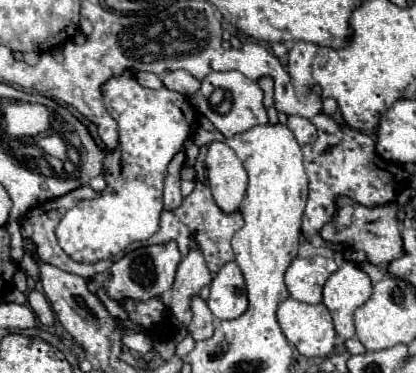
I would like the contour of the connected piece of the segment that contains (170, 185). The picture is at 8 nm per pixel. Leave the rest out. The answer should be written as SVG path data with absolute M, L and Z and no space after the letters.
M179 151L171 163L169 163L169 169L167 169L167 177L165 177L165 187L163 187L163 201L165 201L165 209L175 209L177 205L181 205L181 191L179 191L179 171L185 163L185 151Z

